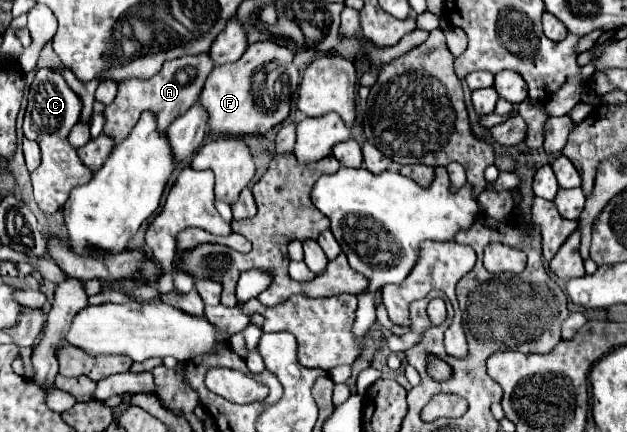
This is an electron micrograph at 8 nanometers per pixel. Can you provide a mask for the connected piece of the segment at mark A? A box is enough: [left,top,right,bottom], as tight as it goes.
[104,52,214,144]

